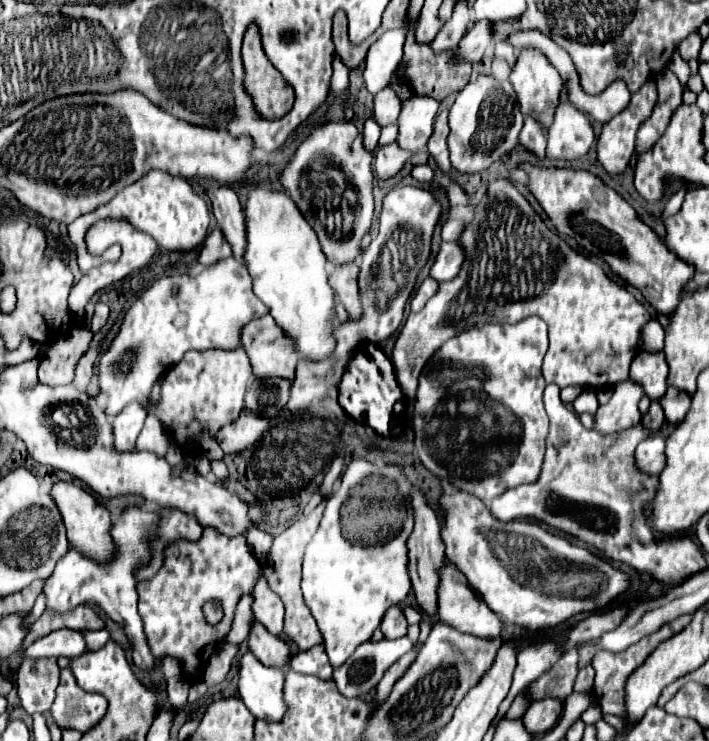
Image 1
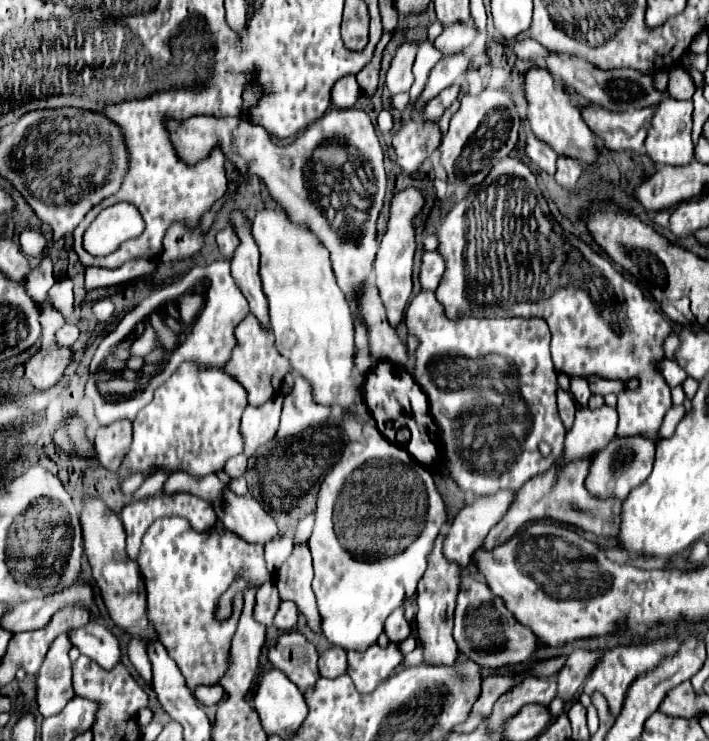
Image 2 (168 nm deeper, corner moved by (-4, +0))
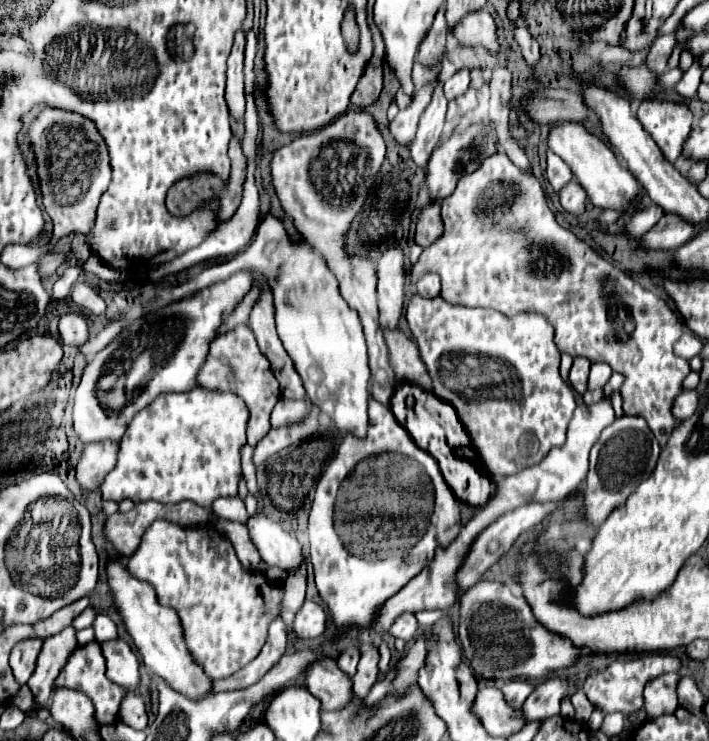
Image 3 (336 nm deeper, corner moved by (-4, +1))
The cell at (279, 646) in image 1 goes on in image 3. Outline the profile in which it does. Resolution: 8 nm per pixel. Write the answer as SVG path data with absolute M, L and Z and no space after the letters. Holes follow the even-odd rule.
M320 659L306 671L308 691L322 701L324 711L340 711L354 699L350 693L352 677L338 669L334 659ZM352 695L352 697L350 697Z

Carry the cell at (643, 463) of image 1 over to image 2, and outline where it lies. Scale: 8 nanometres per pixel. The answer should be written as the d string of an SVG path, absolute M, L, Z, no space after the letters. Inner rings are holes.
M616 436L606 448L602 448L594 458L590 466L590 474L586 478L586 488L598 496L598 498L620 498L624 500L636 486L640 486L652 472L654 464L654 442L640 438L640 436L630 436L630 438L620 438Z

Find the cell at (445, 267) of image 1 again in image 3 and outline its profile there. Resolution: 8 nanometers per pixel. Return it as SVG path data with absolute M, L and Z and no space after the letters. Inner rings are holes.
M428 273L428 275L424 275L420 281L418 281L418 293L422 295L422 297L438 297L440 295L440 279L438 279L438 275L434 275L434 273Z

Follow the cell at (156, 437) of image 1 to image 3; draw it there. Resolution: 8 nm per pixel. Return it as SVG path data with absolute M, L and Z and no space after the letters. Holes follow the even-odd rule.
M240 497L218 499L218 503L216 503L216 515L220 515L222 519L228 519L228 521L238 521L242 525L248 523L248 513L246 513L246 507L244 507L244 503L242 503Z

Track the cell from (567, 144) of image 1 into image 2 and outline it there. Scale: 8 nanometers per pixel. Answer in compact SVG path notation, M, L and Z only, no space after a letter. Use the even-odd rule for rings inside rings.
M558 156L558 164L556 164L556 174L554 176L556 176L556 182L560 186L564 186L566 190L574 190L580 174L582 174L582 170L580 170L578 160L574 160L570 156Z

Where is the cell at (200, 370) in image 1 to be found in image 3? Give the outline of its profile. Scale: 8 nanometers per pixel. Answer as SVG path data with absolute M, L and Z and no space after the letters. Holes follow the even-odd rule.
M192 389L192 391L184 391L184 393L166 393L166 395L160 395L154 403L150 403L146 409L142 409L128 425L124 437L120 439L120 445L118 445L118 455L116 455L116 467L106 475L100 491L102 491L102 499L108 499L108 501L116 501L120 503L122 499L130 499L134 503L142 503L142 501L160 501L160 503L180 503L184 499L190 499L202 507L210 507L216 499L220 497L236 497L238 495L238 483L240 483L240 475L242 475L242 469L240 469L240 447L246 443L246 423L248 423L248 411L246 411L246 405L242 403L242 399L238 395L232 395L232 393L218 393L218 391L206 391L206 389Z

